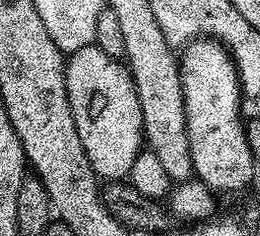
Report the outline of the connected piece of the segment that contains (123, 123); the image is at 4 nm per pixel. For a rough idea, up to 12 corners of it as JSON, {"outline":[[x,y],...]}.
{"outline":[[71,53],[64,81],[94,166],[126,174],[142,144],[119,59]]}

